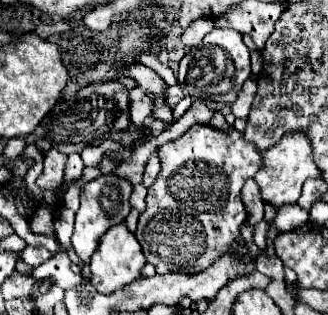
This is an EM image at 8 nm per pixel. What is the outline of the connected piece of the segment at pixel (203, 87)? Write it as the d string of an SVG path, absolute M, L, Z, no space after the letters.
M214 29L202 39L202 45L188 49L180 61L178 83L190 97L212 99L218 103L232 105L242 89L242 83L250 77L250 53L242 43L242 35L234 29Z

